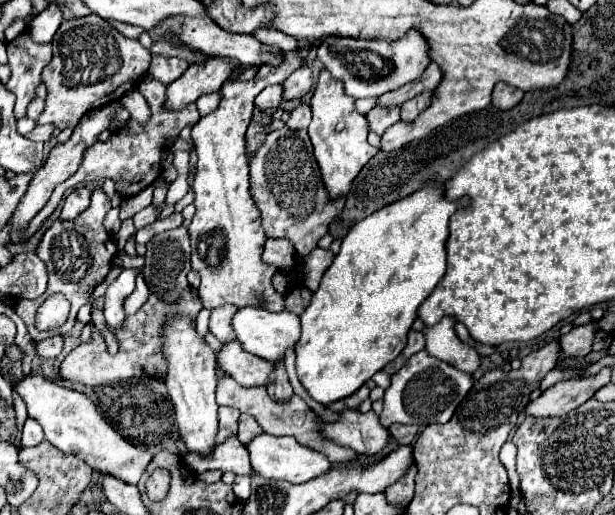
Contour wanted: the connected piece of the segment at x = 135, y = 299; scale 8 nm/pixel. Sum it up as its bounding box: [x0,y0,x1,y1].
[125,273,149,315]

